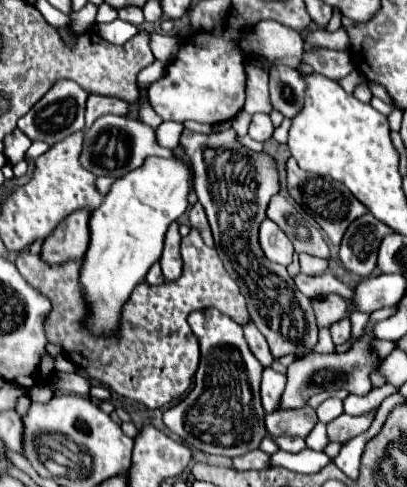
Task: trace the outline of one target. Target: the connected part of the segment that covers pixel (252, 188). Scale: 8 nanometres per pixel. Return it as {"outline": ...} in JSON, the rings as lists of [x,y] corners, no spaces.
{"outline":[[[185,129],[181,133],[181,145],[195,169],[195,193],[207,213],[215,249],[245,295],[251,321],[265,335],[275,359],[289,353],[307,355],[317,343],[317,325],[313,323],[313,311],[309,311],[309,297],[295,287],[285,267],[265,259],[257,243],[257,231],[267,217],[269,199],[279,191],[275,161],[265,153],[255,153],[239,145],[233,129],[213,135]]]}

